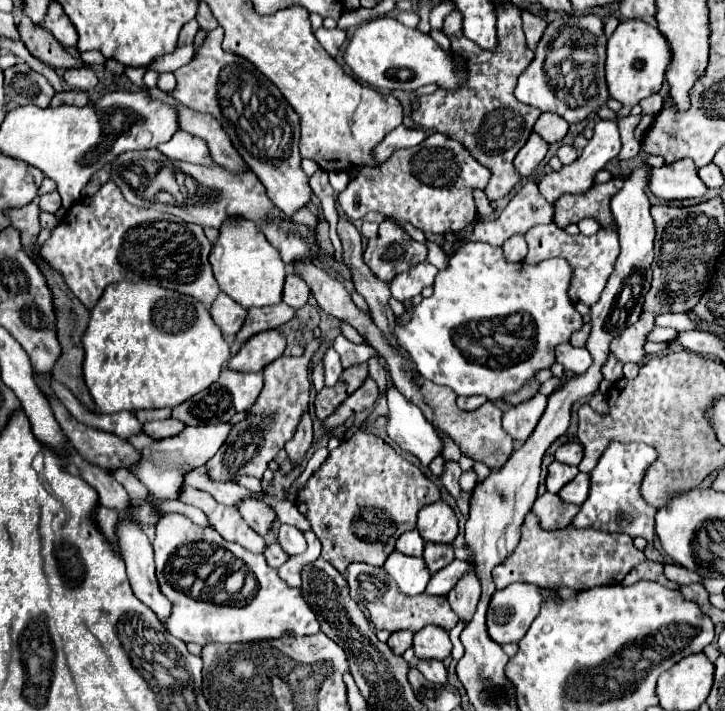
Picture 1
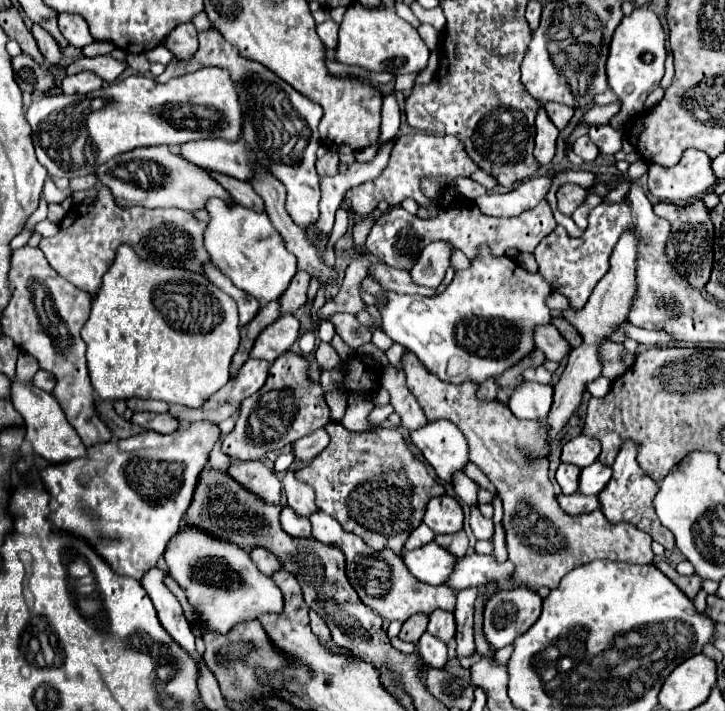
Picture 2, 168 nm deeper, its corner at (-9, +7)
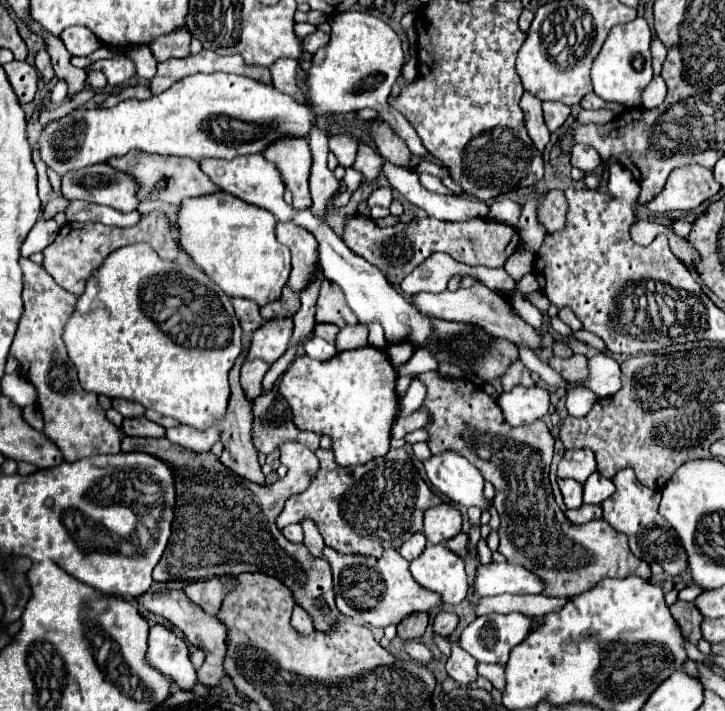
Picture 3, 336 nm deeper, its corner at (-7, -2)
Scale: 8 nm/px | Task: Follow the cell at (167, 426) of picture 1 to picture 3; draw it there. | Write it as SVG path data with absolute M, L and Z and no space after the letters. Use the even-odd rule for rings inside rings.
M147 417L137 419L125 419L123 421L123 433L125 435L137 435L137 437L165 437L165 429Z

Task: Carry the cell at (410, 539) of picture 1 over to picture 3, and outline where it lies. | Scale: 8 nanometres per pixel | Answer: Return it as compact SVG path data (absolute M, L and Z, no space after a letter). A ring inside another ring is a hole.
M415 533L409 541L405 541L405 543L403 543L403 547L399 549L399 553L401 553L407 561L413 561L415 557L419 557L419 555L421 555L421 551L425 549L425 545L427 545L425 535L423 535L423 533Z

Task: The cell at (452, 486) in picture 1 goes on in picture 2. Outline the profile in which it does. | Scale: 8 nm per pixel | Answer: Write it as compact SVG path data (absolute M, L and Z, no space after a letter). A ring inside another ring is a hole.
M471 508L471 518L469 518L469 526L471 526L471 532L477 540L491 540L493 536L493 522L489 518L483 518L479 508Z

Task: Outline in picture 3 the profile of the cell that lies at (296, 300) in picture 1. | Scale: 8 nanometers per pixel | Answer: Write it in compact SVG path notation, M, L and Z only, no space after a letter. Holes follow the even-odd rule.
M289 285L283 289L283 295L275 301L269 303L265 307L261 307L261 317L265 321L271 321L275 317L293 317L297 313L297 309L301 307L299 301L299 293L295 293L293 289L289 289Z

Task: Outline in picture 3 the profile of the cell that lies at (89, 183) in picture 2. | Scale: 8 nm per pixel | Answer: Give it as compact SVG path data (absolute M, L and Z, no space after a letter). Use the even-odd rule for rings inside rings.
M51 195L49 201L47 201L47 205L45 205L45 211L43 211L41 217L43 217L43 219L51 219L51 217L55 217L57 211L65 211L67 205L69 205L69 199L59 197L59 195Z

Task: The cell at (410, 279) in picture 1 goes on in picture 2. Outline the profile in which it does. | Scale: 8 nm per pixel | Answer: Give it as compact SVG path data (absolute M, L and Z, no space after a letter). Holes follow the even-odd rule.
M437 240L427 244L419 254L415 266L411 268L413 282L421 286L437 288L443 282L447 268L451 266L451 254L453 254L453 246L447 242Z

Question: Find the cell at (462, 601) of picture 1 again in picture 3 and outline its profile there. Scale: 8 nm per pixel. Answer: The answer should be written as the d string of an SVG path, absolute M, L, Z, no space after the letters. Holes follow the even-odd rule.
M459 641L451 643L451 657L447 661L447 673L455 681L467 685L477 679L477 659L471 657L465 649L461 649Z

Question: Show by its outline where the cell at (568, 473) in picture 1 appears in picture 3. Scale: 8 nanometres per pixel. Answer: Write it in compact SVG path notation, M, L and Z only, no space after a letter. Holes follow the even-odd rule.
M559 479L559 489L563 493L563 499L565 499L565 505L569 509L573 507L581 507L583 501L581 501L581 495L583 495L583 485L573 481L573 479Z

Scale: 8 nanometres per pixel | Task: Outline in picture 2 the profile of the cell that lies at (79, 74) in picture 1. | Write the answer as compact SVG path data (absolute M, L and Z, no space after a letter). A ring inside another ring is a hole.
M103 54L103 56L93 56L93 58L79 58L73 64L69 64L65 68L65 74L77 74L83 70L91 70L97 76L101 76L107 84L113 84L123 72L125 72L127 64L121 60L115 60L111 54Z

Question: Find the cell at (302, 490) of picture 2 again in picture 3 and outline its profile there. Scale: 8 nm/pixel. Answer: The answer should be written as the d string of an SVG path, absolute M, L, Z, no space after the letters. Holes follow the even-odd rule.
M305 517L303 521L301 521L301 527L303 527L303 533L305 533L305 547L313 553L313 555L321 555L321 551L323 551L323 547L325 547L325 541L323 541L323 537L321 537L321 533L319 533L319 527L317 527L317 523L315 521L311 521L309 517Z

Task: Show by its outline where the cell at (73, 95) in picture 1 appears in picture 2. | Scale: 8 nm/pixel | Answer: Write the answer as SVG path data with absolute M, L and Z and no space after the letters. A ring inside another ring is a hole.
M79 72L73 76L65 76L61 88L65 94L87 94L87 92L99 90L101 84L103 84L103 80L99 76L95 76L93 72Z

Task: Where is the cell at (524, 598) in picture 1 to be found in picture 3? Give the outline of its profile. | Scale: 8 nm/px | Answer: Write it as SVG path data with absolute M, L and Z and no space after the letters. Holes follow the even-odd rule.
M513 611L513 613L491 613L491 615L481 615L477 617L463 633L461 633L461 647L465 651L469 651L477 661L481 663L497 663L497 665L505 665L505 661L509 659L509 651L521 643L533 625L533 617Z

